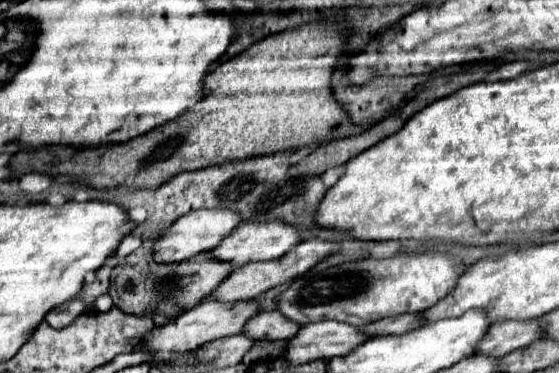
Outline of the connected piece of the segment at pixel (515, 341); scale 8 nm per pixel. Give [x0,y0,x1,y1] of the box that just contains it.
[474,321,540,357]

